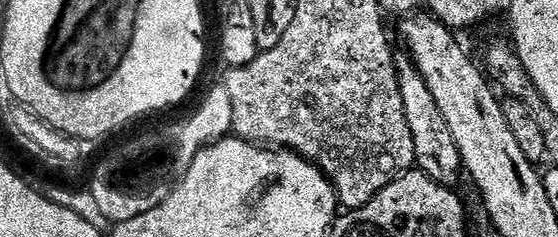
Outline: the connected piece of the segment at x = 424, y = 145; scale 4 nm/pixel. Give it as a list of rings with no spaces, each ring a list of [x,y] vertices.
[[[396,56],[395,70],[399,80],[401,103],[405,103],[405,119],[409,119],[409,131],[413,135],[415,165],[438,184],[457,186],[459,176],[462,178],[465,173],[463,160],[461,151],[457,151],[457,142],[453,139],[453,131],[449,131],[449,123],[445,123],[445,115],[441,115],[441,107],[437,107],[437,102],[429,92],[429,87],[425,87],[425,79],[421,75],[421,71],[417,71],[410,56]]]

